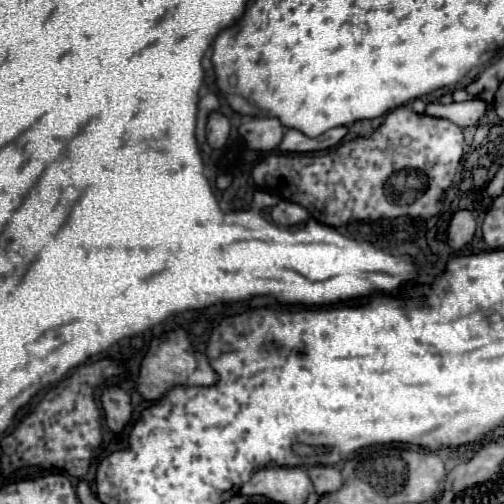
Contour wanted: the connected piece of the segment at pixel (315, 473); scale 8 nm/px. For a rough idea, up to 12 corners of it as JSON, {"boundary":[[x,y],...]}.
{"boundary":[[309,467],[317,495],[337,491],[343,485],[335,467]]}

